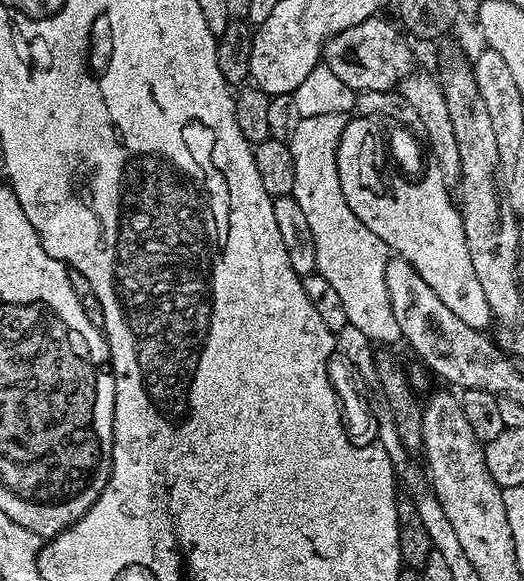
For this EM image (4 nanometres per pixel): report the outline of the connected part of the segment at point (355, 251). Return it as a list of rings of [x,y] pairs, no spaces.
[[[342,114],[315,115],[310,118],[300,118],[298,127],[294,131],[290,142],[292,154],[294,155],[294,191],[291,197],[298,203],[298,207],[302,207],[302,211],[306,215],[306,223],[310,226],[310,235],[314,235],[316,268],[334,286],[336,293],[342,298],[342,307],[346,307],[346,319],[349,325],[358,327],[358,331],[362,331],[362,335],[366,335],[377,346],[392,347],[395,346],[395,341],[399,342],[401,340],[401,336],[398,318],[394,316],[394,307],[390,307],[390,291],[386,291],[386,263],[390,256],[390,250],[386,243],[382,243],[382,239],[378,239],[378,235],[374,235],[374,231],[370,231],[370,227],[366,227],[366,223],[362,223],[362,219],[358,219],[358,215],[354,215],[354,211],[350,211],[350,203],[346,203],[346,195],[342,195],[342,183],[338,183],[338,143],[342,139],[345,120],[346,117]]]

